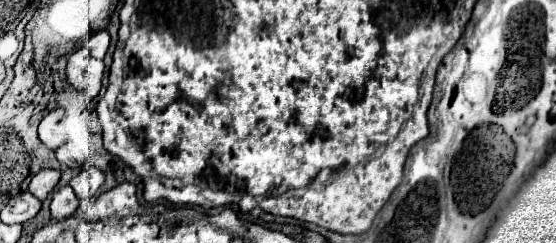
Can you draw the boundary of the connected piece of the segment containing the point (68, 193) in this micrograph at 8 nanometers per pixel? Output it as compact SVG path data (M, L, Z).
M70 185L60 187L50 203L50 213L54 219L68 219L72 215L76 215L78 209L78 197L74 193L74 189L70 189Z

